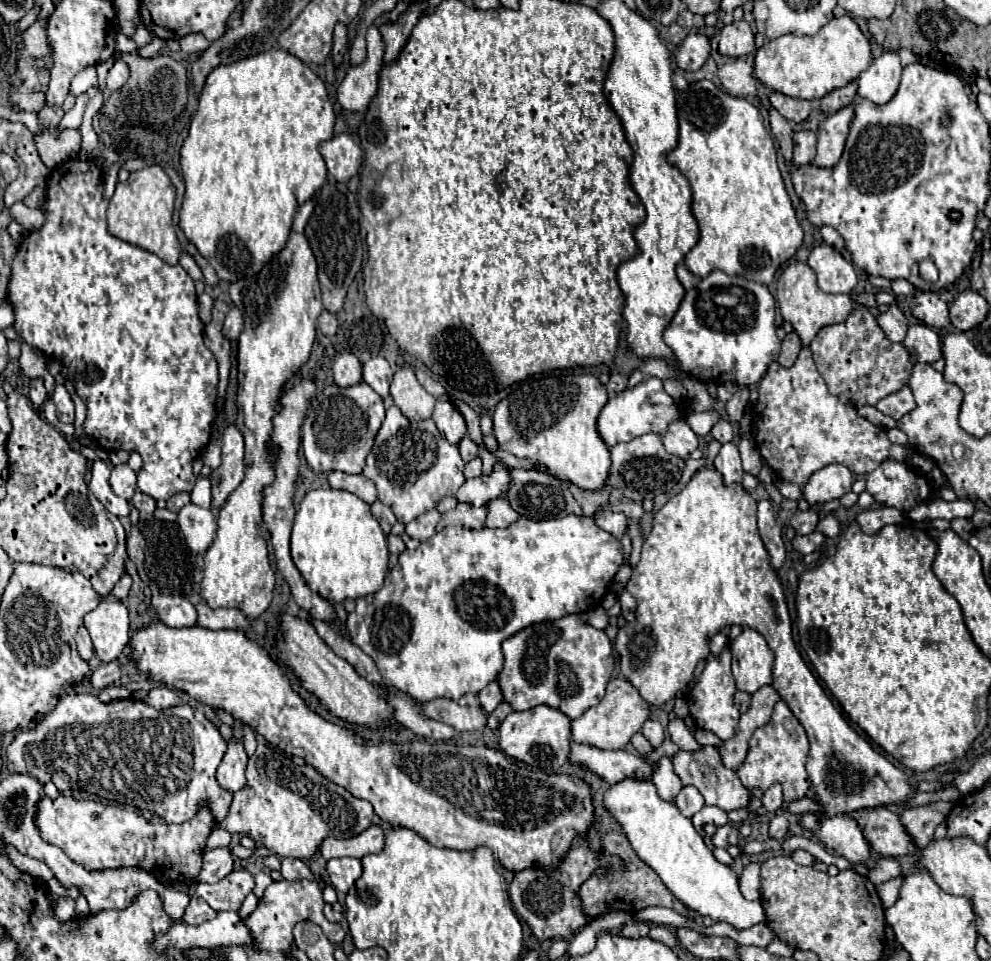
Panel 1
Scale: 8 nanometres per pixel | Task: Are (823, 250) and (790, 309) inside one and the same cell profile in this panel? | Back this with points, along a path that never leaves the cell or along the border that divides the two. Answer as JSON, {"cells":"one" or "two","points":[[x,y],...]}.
{"cells":"two","points":[[808,262],[809,267],[815,272],[817,285],[821,291],[832,294],[842,293],[851,295]]}

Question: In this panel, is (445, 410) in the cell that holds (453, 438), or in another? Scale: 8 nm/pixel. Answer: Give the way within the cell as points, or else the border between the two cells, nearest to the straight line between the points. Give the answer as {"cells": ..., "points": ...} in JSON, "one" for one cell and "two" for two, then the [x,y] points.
{"cells":"one","points":[[452,436]]}

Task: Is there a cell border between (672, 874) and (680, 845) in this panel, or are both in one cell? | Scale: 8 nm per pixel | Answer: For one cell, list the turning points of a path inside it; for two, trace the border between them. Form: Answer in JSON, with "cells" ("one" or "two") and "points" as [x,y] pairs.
{"cells":"one","points":[[676,870]]}

